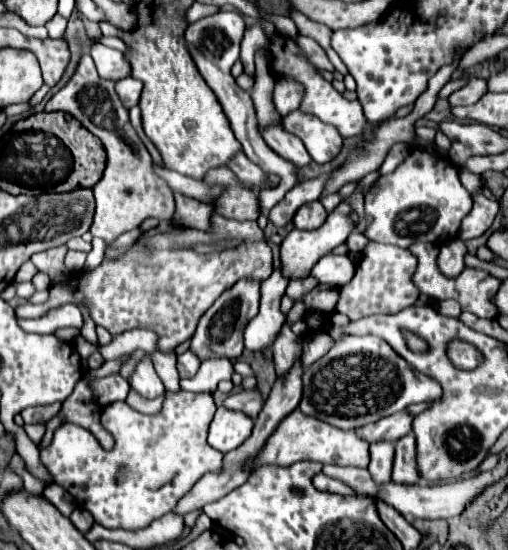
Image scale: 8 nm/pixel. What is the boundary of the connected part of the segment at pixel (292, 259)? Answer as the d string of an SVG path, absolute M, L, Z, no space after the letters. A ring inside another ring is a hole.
M340 203L340 207L336 211L332 211L326 219L326 223L314 231L298 231L298 229L292 229L286 239L282 241L280 245L280 273L282 277L286 277L288 281L294 281L294 279L304 279L310 275L312 267L318 263L320 257L328 255L334 247L338 247L340 243L344 243L348 239L348 235L354 231L354 223L350 221L348 213L350 213L350 205L348 203Z

